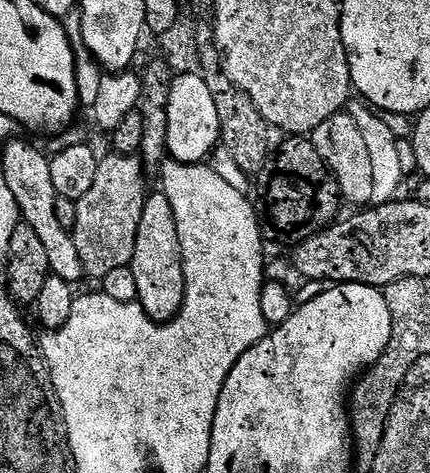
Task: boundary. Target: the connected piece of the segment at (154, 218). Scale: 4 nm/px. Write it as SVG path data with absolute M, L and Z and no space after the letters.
M151 194L140 217L140 229L136 233L136 249L130 262L132 277L136 277L138 303L148 313L153 323L168 323L182 310L184 301L184 261L180 249L180 237L176 233L176 217L168 197Z

